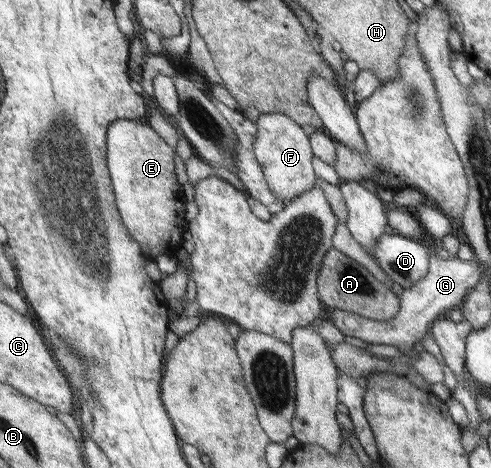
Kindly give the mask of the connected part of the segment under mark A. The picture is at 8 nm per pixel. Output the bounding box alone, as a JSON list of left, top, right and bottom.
[319,248,400,322]

